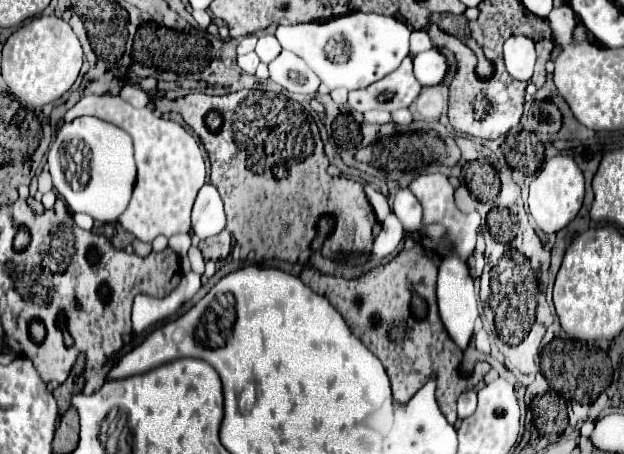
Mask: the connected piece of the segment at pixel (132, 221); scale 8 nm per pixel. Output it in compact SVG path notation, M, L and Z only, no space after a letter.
M89 95L83 97L75 107L65 113L65 121L73 121L83 115L105 119L123 131L127 131L135 145L137 161L137 183L127 211L119 217L119 223L131 231L139 241L151 243L157 235L191 233L191 207L197 191L205 183L205 161L197 139L187 133L179 123L153 115L153 107L147 105L137 109L111 95Z

